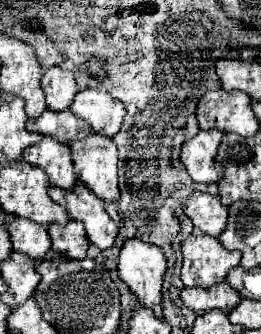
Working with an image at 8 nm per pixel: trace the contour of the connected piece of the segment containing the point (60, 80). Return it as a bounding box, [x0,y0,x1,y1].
[41,66,79,112]

